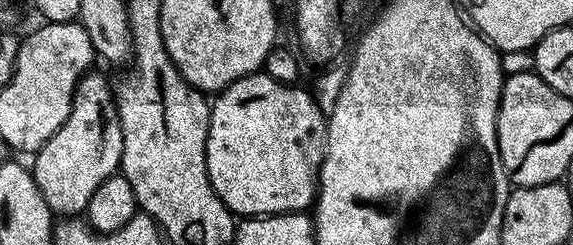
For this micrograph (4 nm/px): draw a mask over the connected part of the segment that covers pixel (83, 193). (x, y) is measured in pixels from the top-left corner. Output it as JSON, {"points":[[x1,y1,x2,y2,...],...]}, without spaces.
{"points":[[97,71,85,73,78,83,72,110,54,135,31,162,32,177,42,191,42,199,58,217,76,217,83,214,90,203,90,195,107,177,119,170,122,159,122,127,116,110,116,94,113,86]]}

